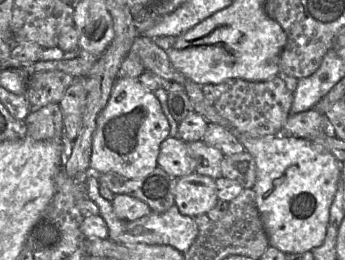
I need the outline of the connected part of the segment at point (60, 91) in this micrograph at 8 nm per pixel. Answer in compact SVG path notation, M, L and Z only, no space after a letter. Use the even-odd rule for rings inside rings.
M62 71L36 72L29 76L26 95L30 111L37 111L52 103L59 104L74 78Z

